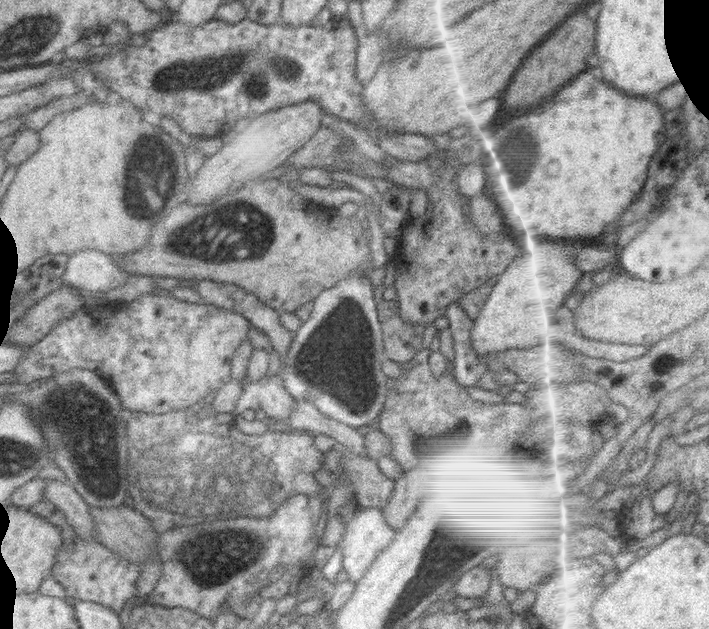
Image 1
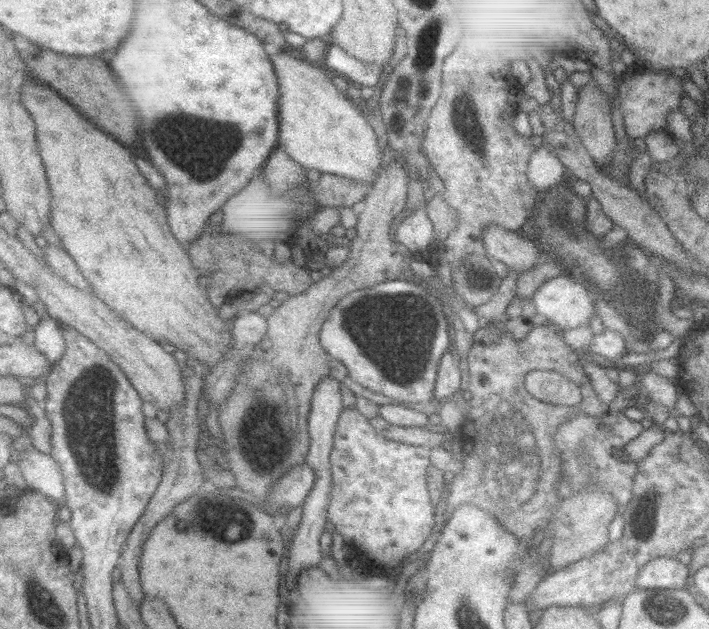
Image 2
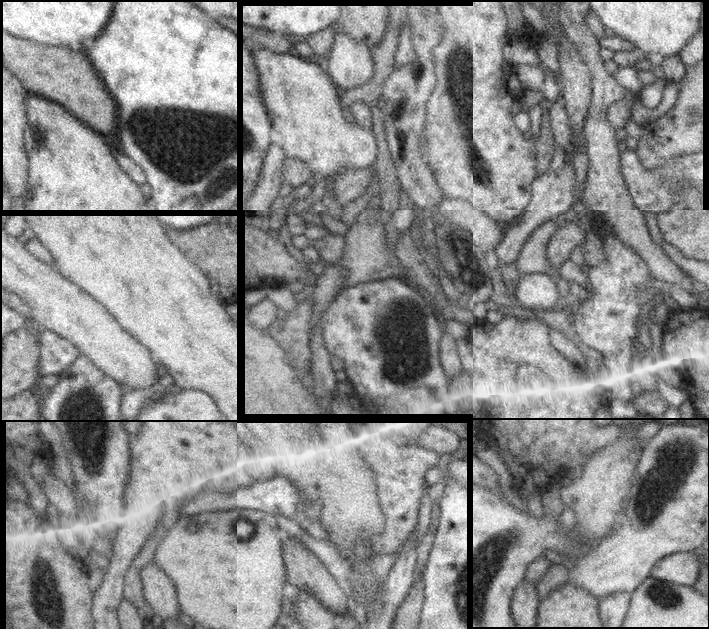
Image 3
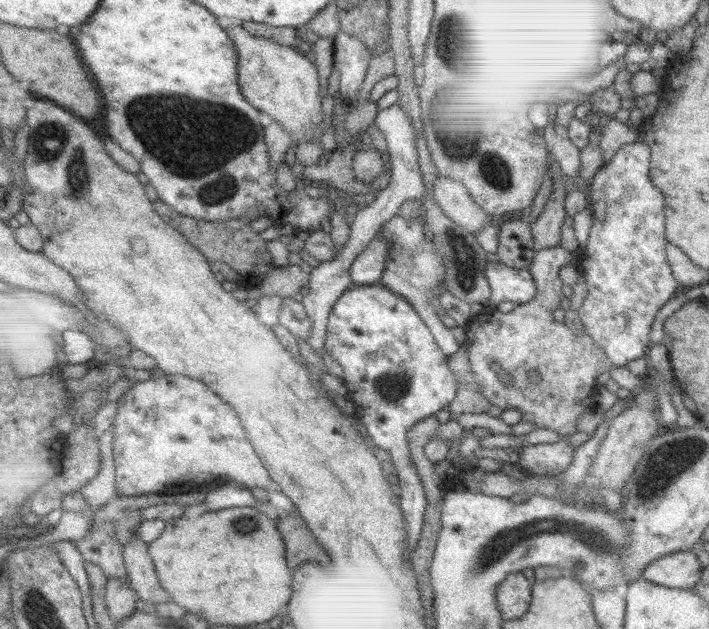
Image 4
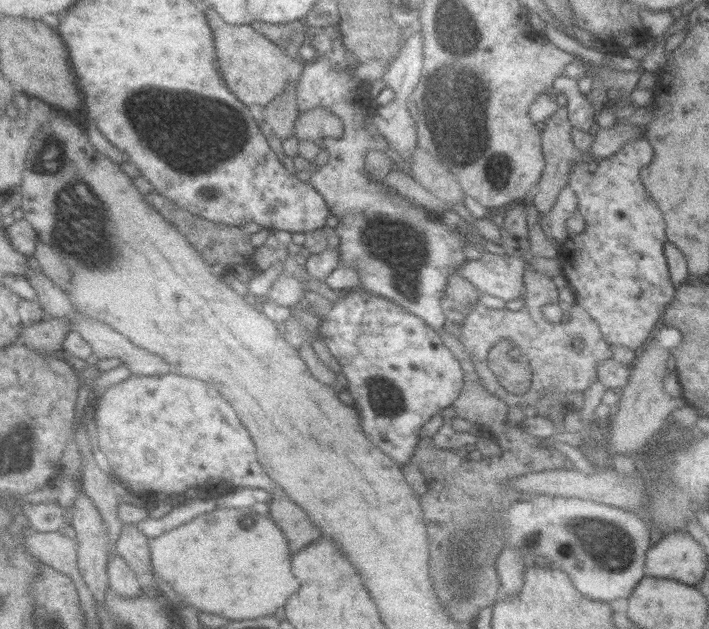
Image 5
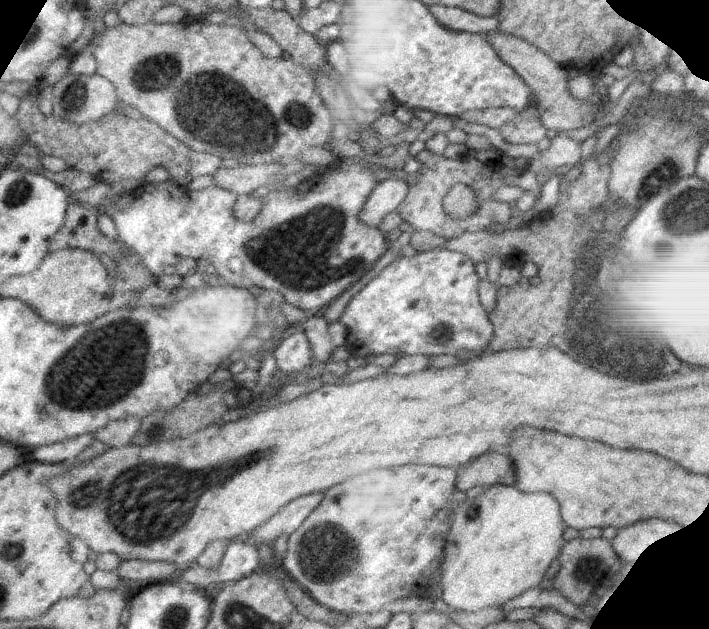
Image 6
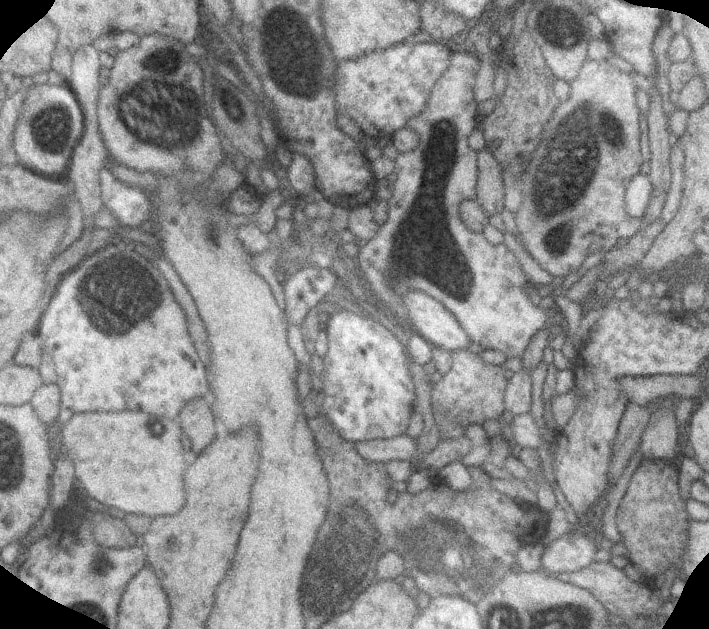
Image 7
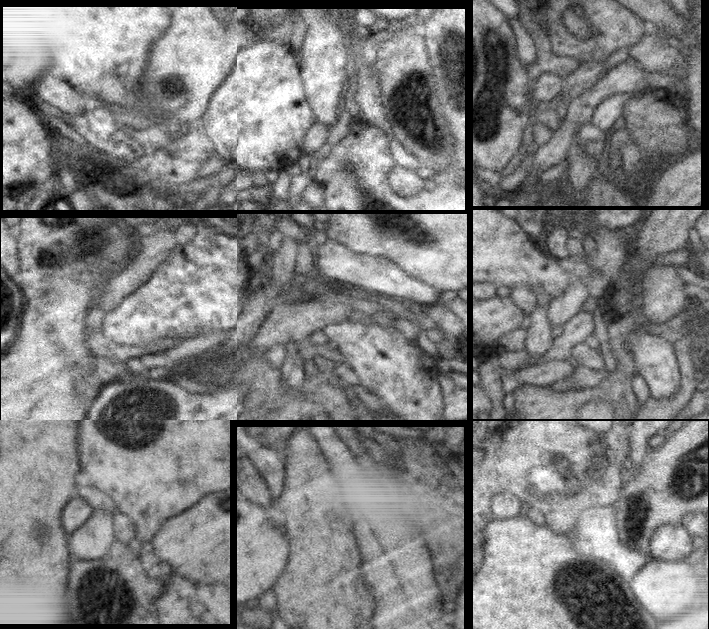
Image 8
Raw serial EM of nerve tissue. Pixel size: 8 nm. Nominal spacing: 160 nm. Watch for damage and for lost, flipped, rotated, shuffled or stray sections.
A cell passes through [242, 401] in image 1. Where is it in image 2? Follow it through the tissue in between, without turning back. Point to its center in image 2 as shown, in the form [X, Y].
[450, 376]

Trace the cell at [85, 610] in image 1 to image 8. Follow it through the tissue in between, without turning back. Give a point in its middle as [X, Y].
[671, 542]

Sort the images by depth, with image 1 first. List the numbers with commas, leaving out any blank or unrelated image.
1, 2, 3, 4, 5, 6, 7, 8

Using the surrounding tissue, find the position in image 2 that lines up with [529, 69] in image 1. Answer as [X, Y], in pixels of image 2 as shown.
[120, 131]

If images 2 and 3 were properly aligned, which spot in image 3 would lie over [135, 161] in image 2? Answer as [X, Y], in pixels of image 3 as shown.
[131, 164]

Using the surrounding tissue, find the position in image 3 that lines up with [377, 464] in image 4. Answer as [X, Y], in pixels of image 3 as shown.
[376, 465]

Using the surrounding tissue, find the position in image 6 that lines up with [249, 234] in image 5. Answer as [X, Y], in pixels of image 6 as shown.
[231, 364]

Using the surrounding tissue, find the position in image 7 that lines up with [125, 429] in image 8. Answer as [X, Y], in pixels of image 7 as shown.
[101, 307]

